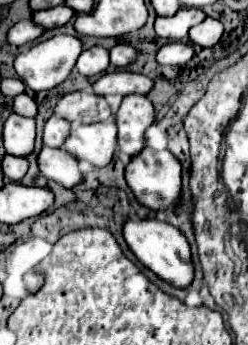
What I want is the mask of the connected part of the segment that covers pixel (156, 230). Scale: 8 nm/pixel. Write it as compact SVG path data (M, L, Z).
M130 219L124 225L124 239L126 239L128 247L132 249L132 253L136 255L136 259L144 267L154 271L160 279L164 279L166 283L170 283L176 289L186 289L192 285L194 265L192 265L192 257L190 257L190 245L178 227L172 227L170 223L156 221L156 219L144 219L144 221Z

